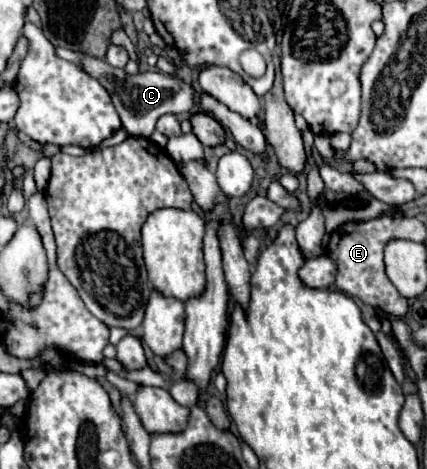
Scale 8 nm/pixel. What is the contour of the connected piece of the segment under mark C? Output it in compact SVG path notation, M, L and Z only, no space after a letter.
M80 53L80 63L78 67L88 73L90 77L96 77L112 97L112 103L122 119L122 127L130 137L150 137L156 129L156 121L164 113L188 113L194 105L194 89L170 75L154 73L154 71L144 71L136 75L128 75L124 69L116 69L108 65L104 59L96 59L88 53Z

